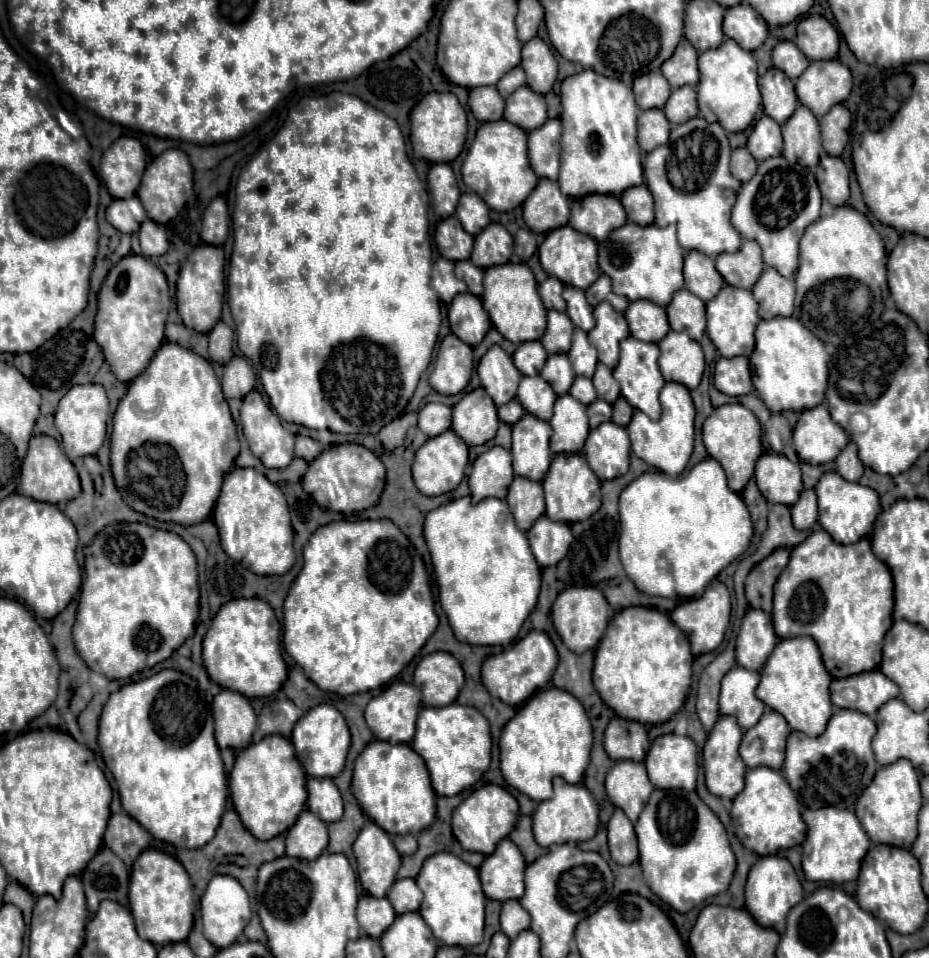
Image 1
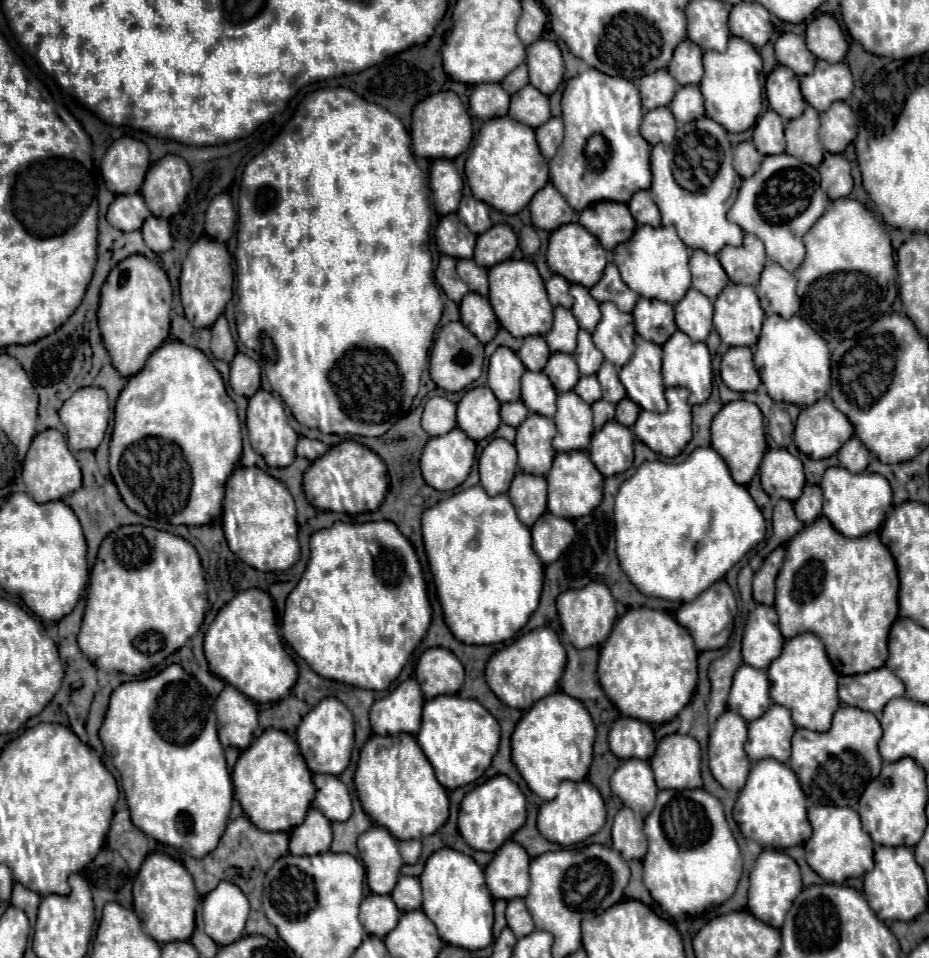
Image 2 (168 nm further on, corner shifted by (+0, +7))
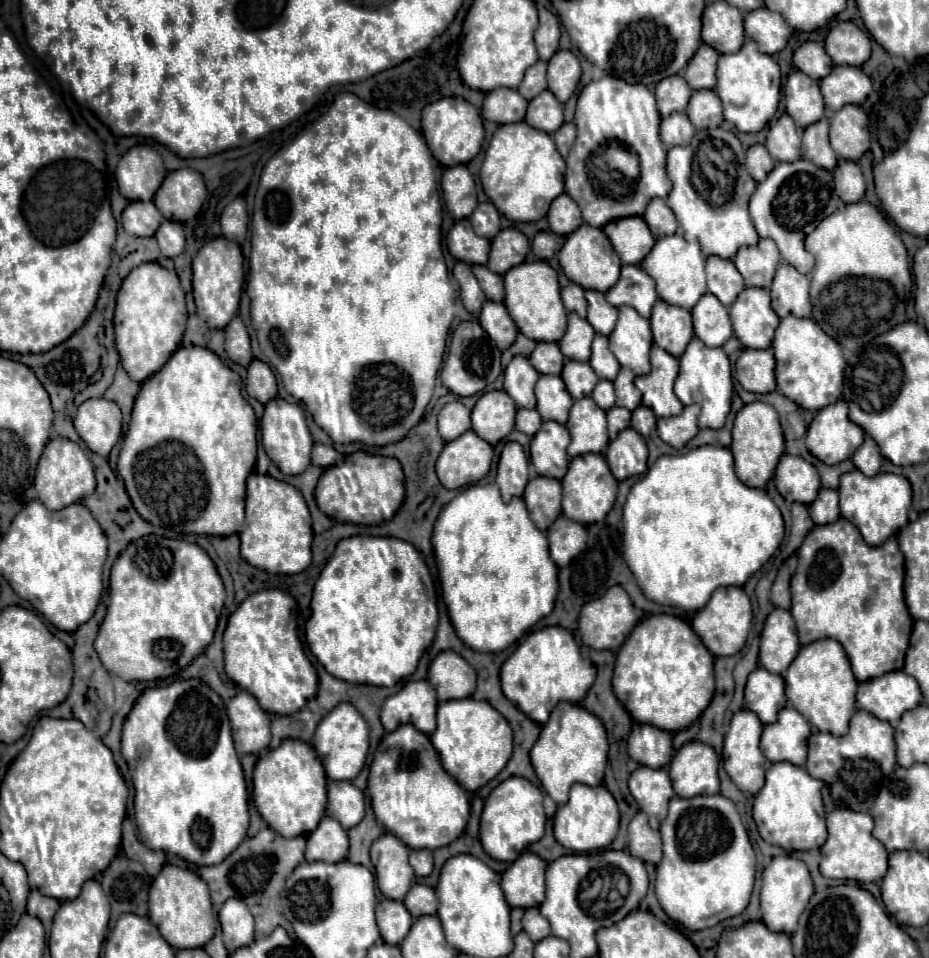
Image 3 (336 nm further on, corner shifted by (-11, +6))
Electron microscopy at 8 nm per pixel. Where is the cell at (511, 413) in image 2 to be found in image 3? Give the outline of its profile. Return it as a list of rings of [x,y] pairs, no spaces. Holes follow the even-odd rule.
[[[519,408],[517,410],[517,420],[515,420],[515,428],[527,436],[533,436],[539,426],[541,426],[541,416],[537,414],[537,410],[529,410],[529,408]]]

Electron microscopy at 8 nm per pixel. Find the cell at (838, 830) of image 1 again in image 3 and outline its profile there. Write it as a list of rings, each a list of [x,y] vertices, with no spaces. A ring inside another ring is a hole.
[[[833,810],[827,814],[829,838],[821,846],[821,874],[835,880],[855,880],[855,882],[877,882],[887,870],[887,850],[873,838],[873,818],[865,812]]]

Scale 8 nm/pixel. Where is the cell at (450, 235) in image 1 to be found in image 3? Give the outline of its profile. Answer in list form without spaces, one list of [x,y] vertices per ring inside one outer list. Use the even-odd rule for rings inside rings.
[[[467,218],[457,220],[453,224],[453,228],[447,234],[447,248],[455,260],[467,264],[487,264],[489,240],[477,236]]]

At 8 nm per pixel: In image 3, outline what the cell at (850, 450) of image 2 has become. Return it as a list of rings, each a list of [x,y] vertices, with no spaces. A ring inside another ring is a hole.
[[[865,438],[865,442],[861,444],[861,448],[853,454],[853,462],[857,466],[857,470],[861,470],[865,476],[873,476],[879,472],[881,468],[881,452],[877,442],[873,442],[873,438]]]

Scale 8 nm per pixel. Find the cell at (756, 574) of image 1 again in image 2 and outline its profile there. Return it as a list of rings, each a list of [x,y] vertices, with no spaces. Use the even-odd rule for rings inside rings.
[[[778,547],[764,559],[760,571],[754,575],[752,587],[754,587],[754,599],[758,603],[774,605],[774,581],[782,567],[782,561],[784,561],[784,547]]]

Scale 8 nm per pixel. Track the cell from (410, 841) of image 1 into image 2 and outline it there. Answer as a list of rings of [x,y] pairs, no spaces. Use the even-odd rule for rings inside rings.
[[[414,839],[414,841],[398,841],[398,849],[400,849],[400,853],[402,853],[404,863],[406,863],[406,865],[414,865],[414,863],[418,861],[418,857],[420,857],[422,845],[420,845],[418,839]]]

